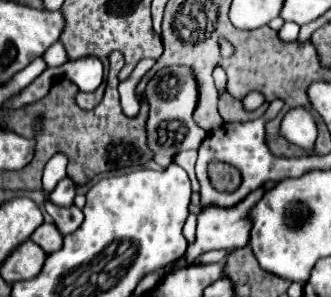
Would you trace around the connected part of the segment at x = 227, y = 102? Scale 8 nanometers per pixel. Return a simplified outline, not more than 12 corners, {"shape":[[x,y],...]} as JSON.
{"shape":[[228,91],[218,93],[218,109],[224,123],[254,120],[269,104],[248,112]]}

